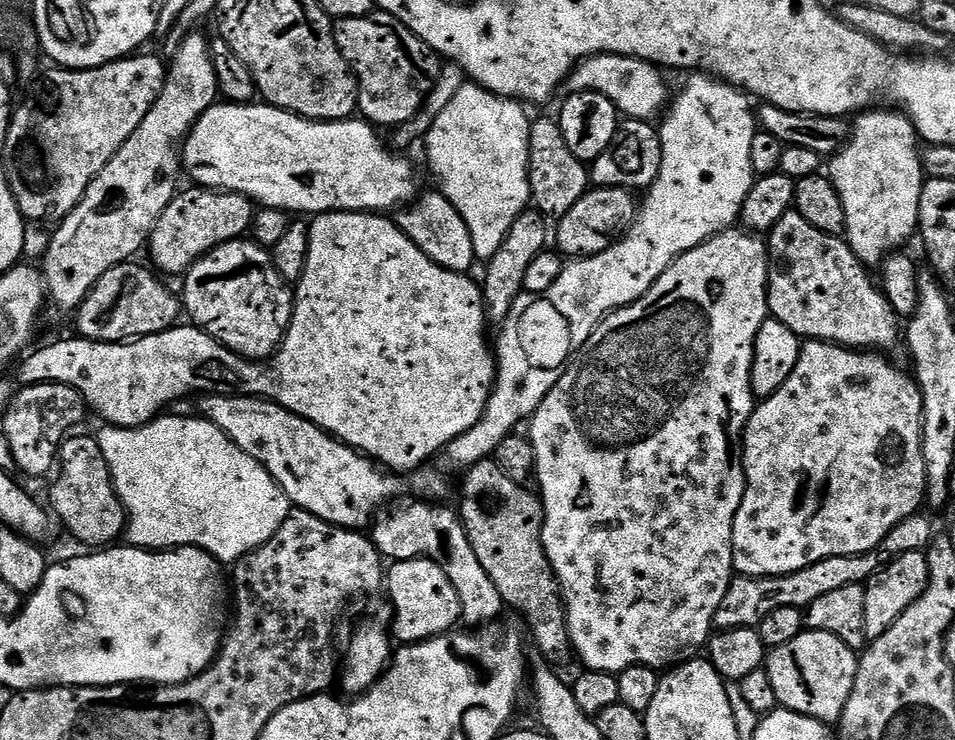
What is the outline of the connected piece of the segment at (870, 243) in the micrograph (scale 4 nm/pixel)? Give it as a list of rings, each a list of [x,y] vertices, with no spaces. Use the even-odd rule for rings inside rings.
[[[865,110],[850,124],[848,143],[831,157],[826,164],[826,175],[832,181],[838,198],[842,198],[842,210],[846,210],[846,226],[843,237],[850,250],[866,266],[879,266],[885,256],[903,249],[908,239],[915,237],[920,223],[922,186],[925,182],[924,167],[920,161],[920,148],[916,127],[900,110]]]

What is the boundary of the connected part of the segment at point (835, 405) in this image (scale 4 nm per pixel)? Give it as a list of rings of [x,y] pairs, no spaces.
[[[804,340],[800,346],[798,354],[798,364],[794,366],[794,371],[790,373],[790,378],[774,390],[774,394],[763,397],[753,407],[752,417],[748,419],[748,424],[744,427],[742,437],[742,463],[744,466],[744,497],[736,511],[734,526],[732,527],[732,567],[740,576],[789,576],[791,572],[797,572],[803,568],[809,568],[814,562],[822,562],[822,558],[834,558],[835,556],[853,556],[863,552],[876,552],[883,545],[884,540],[906,518],[917,515],[919,504],[923,505],[926,500],[926,481],[924,478],[924,463],[922,462],[922,446],[920,445],[920,423],[922,422],[922,394],[920,387],[916,385],[915,379],[908,376],[900,368],[895,368],[888,360],[883,360],[883,355],[872,350],[853,350],[851,348],[841,348],[839,344],[829,344],[826,340]]]

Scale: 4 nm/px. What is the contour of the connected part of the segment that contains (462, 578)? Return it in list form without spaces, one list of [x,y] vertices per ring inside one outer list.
[[[435,503],[404,504],[396,508],[392,516],[384,516],[370,531],[370,539],[376,545],[385,561],[410,560],[423,558],[432,561],[447,580],[454,586],[460,599],[460,615],[468,626],[484,626],[489,622],[501,619],[500,611],[506,605],[502,594],[490,582],[490,574],[482,570],[482,562],[474,555],[474,546],[470,546],[470,538],[466,538],[457,513],[448,508],[435,508]]]

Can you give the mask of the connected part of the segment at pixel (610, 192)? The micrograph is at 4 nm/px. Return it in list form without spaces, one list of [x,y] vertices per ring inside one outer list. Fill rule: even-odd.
[[[593,187],[568,213],[559,217],[554,228],[554,244],[565,257],[579,258],[602,254],[611,244],[615,244],[636,221],[638,200],[627,188]],[[568,255],[568,256],[567,256]]]

